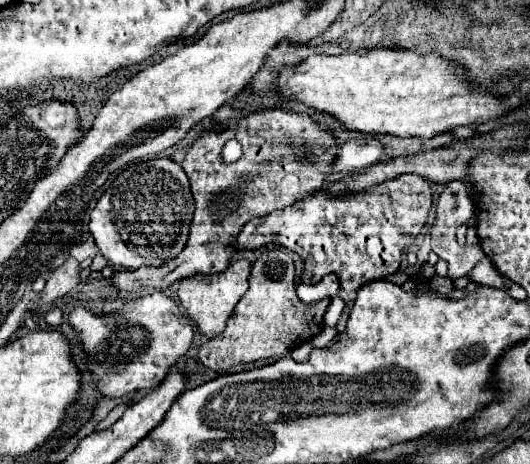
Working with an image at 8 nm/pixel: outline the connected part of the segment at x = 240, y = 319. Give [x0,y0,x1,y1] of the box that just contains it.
[197,249,331,371]

